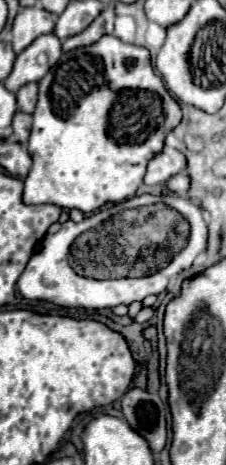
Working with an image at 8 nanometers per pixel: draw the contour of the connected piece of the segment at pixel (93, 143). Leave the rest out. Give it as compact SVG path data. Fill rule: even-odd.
M103 35L101 41L89 47L63 53L57 65L39 81L39 101L27 147L33 167L25 177L23 201L27 205L53 203L63 209L93 213L105 203L131 199L143 183L147 163L163 151L165 137L179 123L179 103L167 93L161 77L155 75L145 47L123 43L115 35Z

